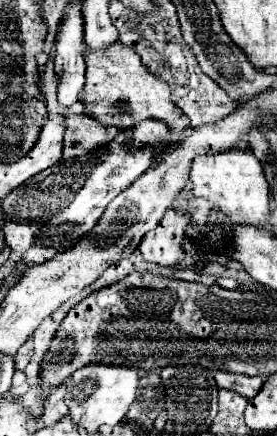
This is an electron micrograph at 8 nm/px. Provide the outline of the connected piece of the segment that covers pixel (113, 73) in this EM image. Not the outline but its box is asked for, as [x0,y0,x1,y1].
[79,41,189,145]

